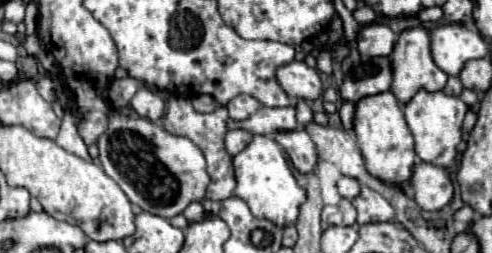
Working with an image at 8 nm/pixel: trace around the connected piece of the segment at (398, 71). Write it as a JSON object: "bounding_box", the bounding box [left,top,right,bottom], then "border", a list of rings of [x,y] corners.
{"bounding_box":[390,26,448,104],"border":[[[416,26],[416,28],[404,30],[398,36],[396,44],[394,44],[390,60],[392,60],[392,68],[394,68],[392,92],[400,100],[400,104],[406,104],[420,88],[426,88],[428,92],[442,90],[444,84],[446,84],[446,80],[448,80],[448,74],[442,72],[434,64],[434,60],[432,60],[432,54],[430,54],[430,32],[424,26]]]}

